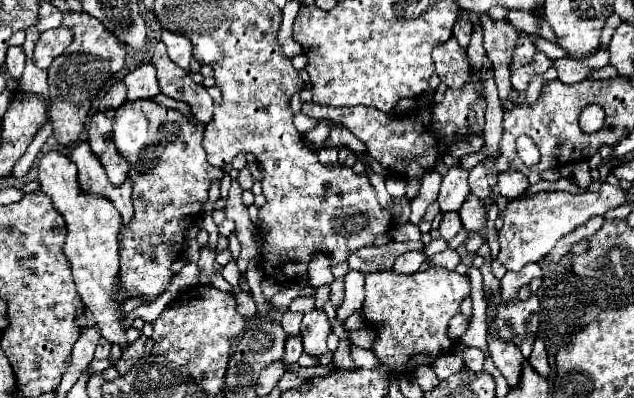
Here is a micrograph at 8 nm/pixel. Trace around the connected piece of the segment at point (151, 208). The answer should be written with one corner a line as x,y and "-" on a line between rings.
134,100
122,104
114,116
114,142
122,156
130,162
132,180
132,200
134,200
134,218
128,226
122,228
122,264
120,264
120,282
126,288
130,298
142,298
146,304
154,302
172,282
174,270
172,264
184,254
184,238
190,226
196,226
202,220
204,204
208,200
208,188
214,178
220,178
222,170
214,168
206,160
206,150
202,148
204,124
198,120
184,118
178,110
156,104
154,100

